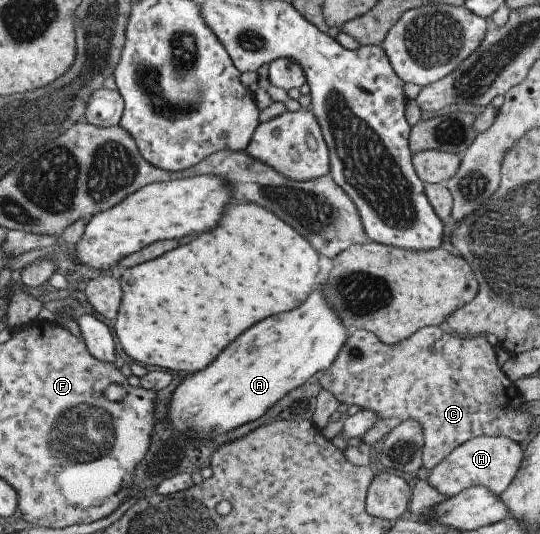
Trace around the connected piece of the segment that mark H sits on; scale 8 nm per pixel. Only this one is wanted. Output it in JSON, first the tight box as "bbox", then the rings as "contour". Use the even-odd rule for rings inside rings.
{"bbox":[426,436,523,497],"contour":[[[480,436],[472,438],[450,452],[438,462],[426,476],[428,486],[432,486],[442,496],[452,497],[472,486],[484,486],[488,492],[499,496],[508,488],[512,478],[520,468],[523,451],[514,440],[502,436]]]}

